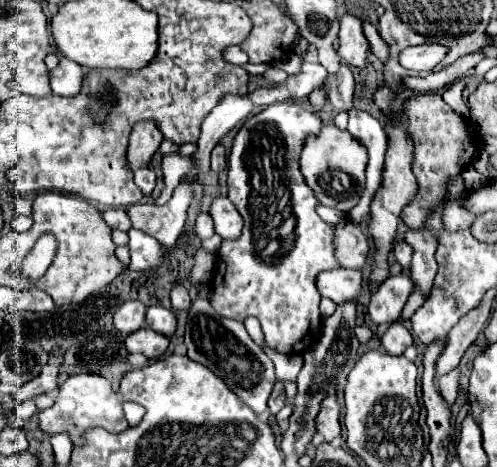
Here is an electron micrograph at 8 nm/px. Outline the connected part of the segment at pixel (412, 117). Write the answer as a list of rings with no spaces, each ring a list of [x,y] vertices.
[[[424,93],[424,95],[416,95],[416,97],[408,99],[406,115],[408,115],[408,131],[414,139],[412,169],[418,179],[420,191],[412,199],[412,203],[408,203],[402,209],[400,219],[410,229],[422,229],[428,215],[448,199],[450,177],[460,175],[462,169],[476,159],[476,155],[480,151],[480,143],[478,143],[478,131],[476,131],[474,123],[462,115],[456,115],[452,111],[452,107],[444,103],[440,93]]]

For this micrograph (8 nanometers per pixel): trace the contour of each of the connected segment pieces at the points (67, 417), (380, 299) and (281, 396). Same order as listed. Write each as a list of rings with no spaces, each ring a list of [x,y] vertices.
[[[88,373],[88,375],[72,375],[60,385],[56,403],[50,409],[44,409],[40,413],[40,427],[44,431],[48,431],[50,435],[66,431],[74,439],[72,443],[78,445],[80,435],[88,427],[104,427],[106,431],[118,434],[126,431],[130,425],[128,425],[124,411],[122,411],[122,399],[112,391],[110,381],[100,375]]]
[[[396,275],[396,277],[388,277],[376,291],[376,295],[372,295],[370,299],[370,319],[372,323],[376,323],[378,327],[390,325],[394,321],[400,321],[404,303],[408,301],[408,295],[414,291],[414,283],[408,275]]]
[[[276,383],[272,389],[272,395],[268,400],[268,407],[270,413],[275,416],[284,406],[286,402],[286,393],[282,383]]]

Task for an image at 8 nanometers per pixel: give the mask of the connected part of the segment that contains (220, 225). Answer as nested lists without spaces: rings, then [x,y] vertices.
[[[218,197],[212,207],[210,207],[210,215],[214,219],[214,231],[222,237],[222,239],[238,239],[240,231],[242,231],[242,217],[236,211],[236,207],[232,205],[230,199],[226,197]]]

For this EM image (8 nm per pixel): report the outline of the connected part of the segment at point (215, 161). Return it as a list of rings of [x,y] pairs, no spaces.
[[[218,143],[212,151],[212,171],[220,173],[226,169],[226,149],[222,143]]]

